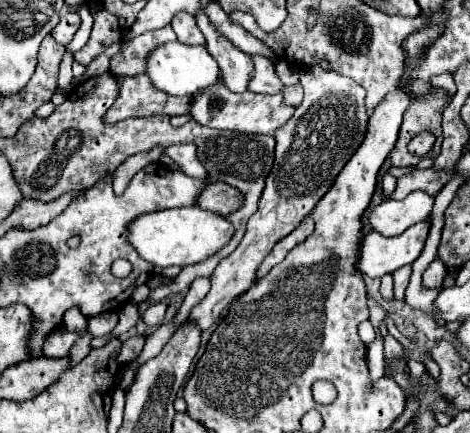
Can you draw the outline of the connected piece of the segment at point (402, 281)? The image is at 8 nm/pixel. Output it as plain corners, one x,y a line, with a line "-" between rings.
405,266
399,272
393,272
391,276
393,276
393,282
395,282
395,300
403,300
405,288
407,288
409,276
411,276
411,266

